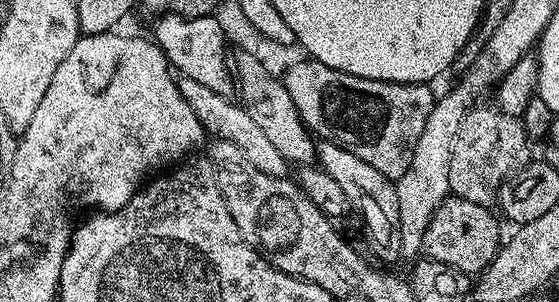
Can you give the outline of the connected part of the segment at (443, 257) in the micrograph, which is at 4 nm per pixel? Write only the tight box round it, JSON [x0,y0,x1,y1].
[422,196,501,276]

